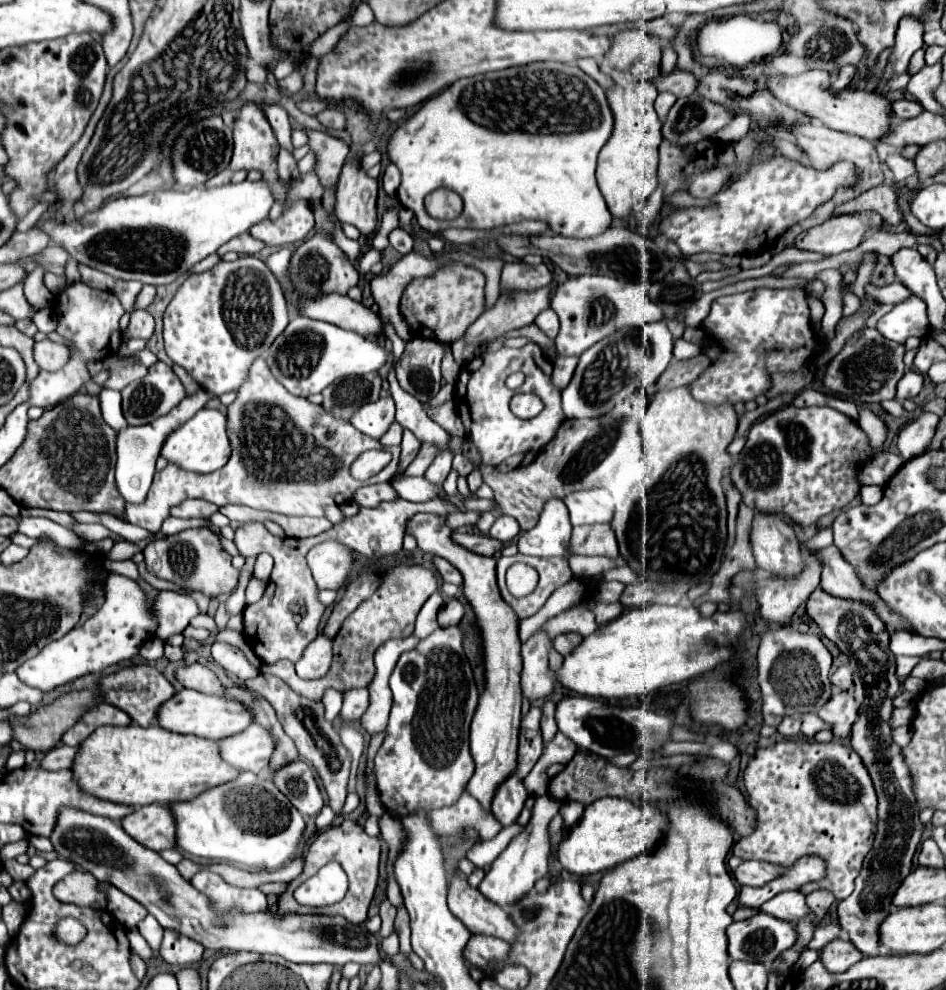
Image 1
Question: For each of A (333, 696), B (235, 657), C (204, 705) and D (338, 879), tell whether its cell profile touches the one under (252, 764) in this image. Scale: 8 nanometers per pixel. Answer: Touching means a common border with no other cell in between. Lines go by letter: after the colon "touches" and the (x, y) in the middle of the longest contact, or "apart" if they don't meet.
A: apart
B: apart
C: touches (237, 733)
D: apart

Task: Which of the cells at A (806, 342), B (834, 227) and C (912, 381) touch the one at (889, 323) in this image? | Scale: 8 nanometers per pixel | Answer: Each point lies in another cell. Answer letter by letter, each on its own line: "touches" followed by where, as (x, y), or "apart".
A: apart
B: apart
C: apart

